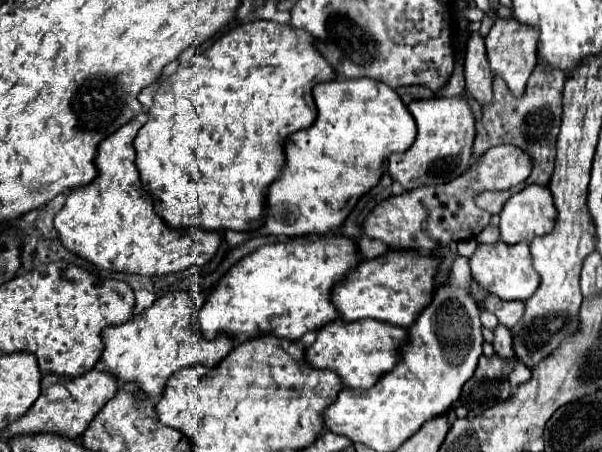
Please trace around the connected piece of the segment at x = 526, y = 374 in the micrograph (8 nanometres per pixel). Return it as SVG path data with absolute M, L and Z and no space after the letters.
M517 362L515 370L509 374L509 382L511 382L511 388L517 388L521 382L527 382L529 378L531 378L531 372L529 372L529 368L527 368L527 366L521 366L521 364Z

